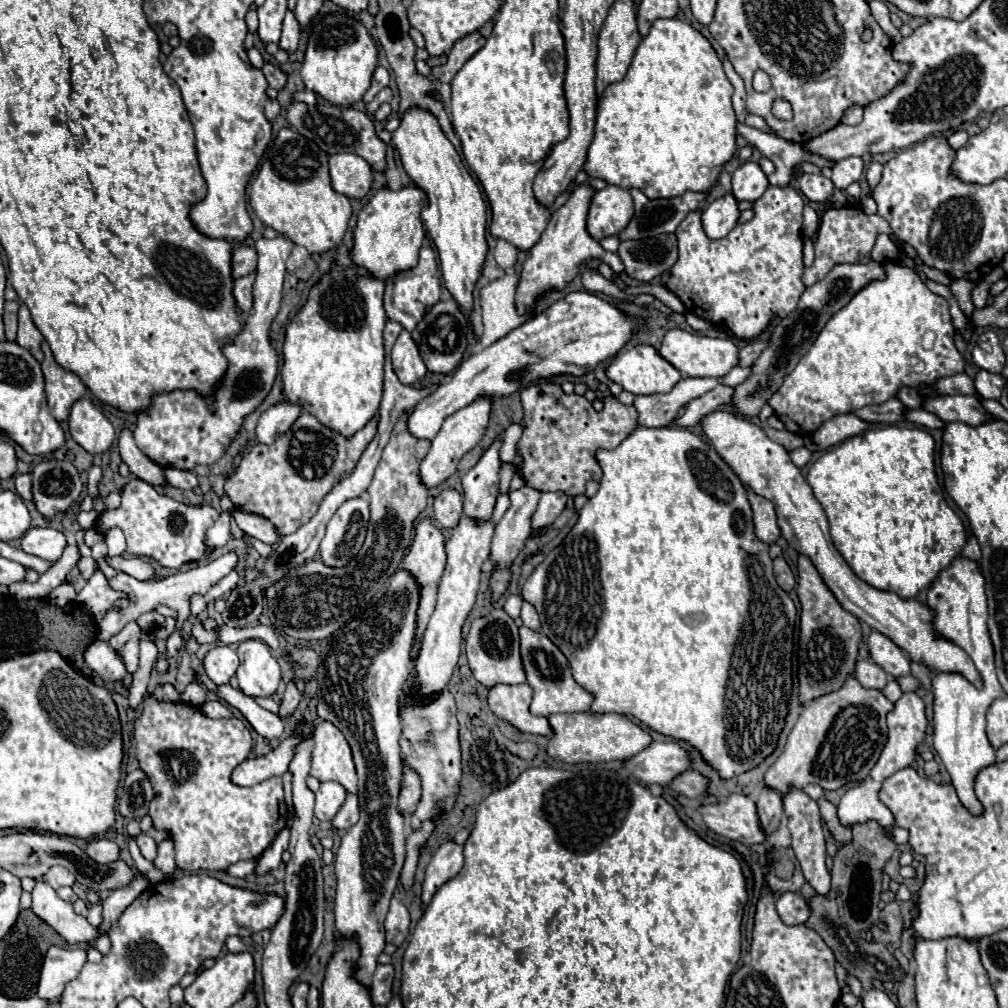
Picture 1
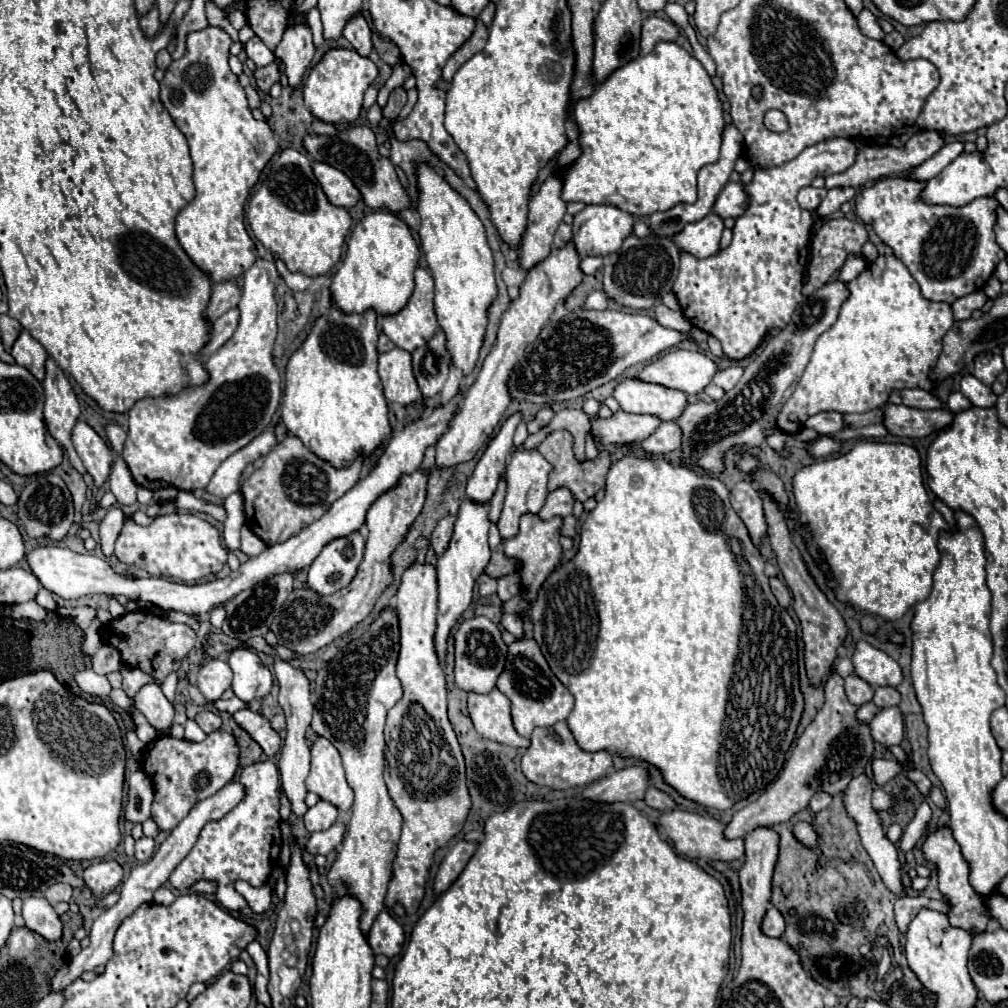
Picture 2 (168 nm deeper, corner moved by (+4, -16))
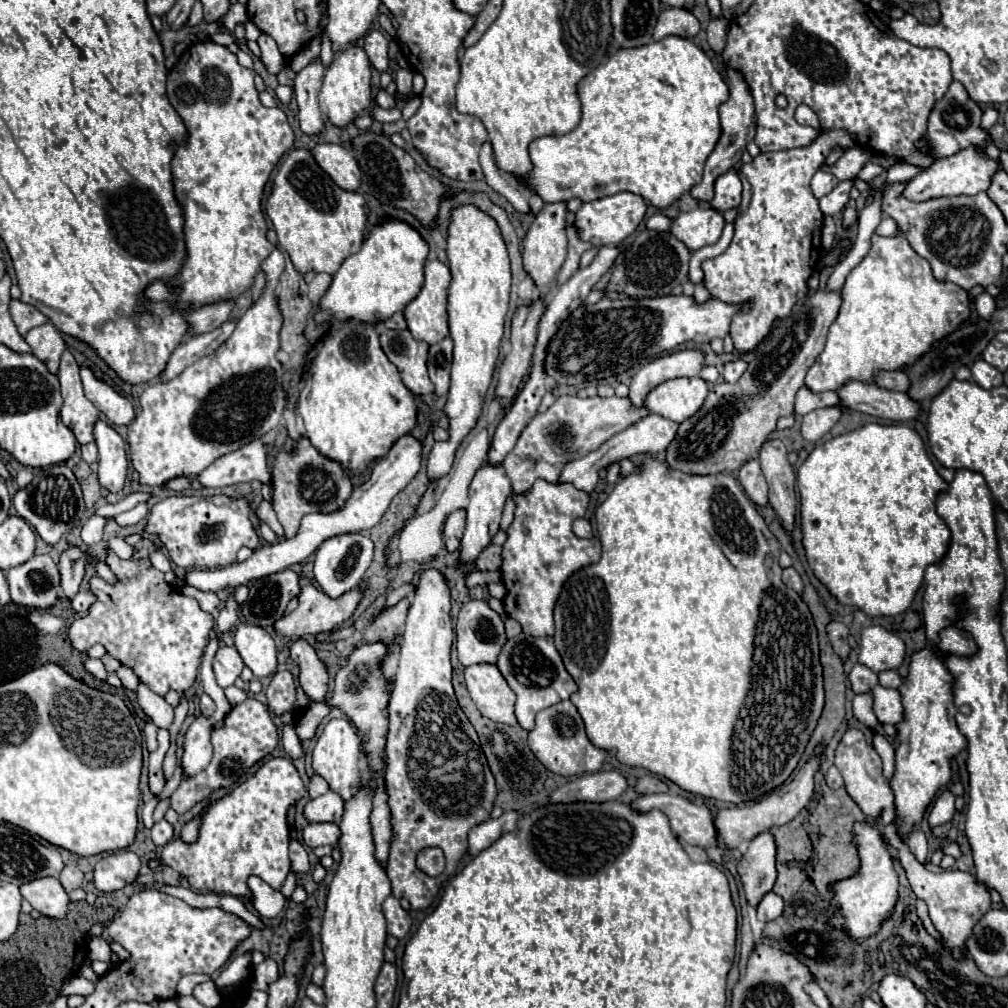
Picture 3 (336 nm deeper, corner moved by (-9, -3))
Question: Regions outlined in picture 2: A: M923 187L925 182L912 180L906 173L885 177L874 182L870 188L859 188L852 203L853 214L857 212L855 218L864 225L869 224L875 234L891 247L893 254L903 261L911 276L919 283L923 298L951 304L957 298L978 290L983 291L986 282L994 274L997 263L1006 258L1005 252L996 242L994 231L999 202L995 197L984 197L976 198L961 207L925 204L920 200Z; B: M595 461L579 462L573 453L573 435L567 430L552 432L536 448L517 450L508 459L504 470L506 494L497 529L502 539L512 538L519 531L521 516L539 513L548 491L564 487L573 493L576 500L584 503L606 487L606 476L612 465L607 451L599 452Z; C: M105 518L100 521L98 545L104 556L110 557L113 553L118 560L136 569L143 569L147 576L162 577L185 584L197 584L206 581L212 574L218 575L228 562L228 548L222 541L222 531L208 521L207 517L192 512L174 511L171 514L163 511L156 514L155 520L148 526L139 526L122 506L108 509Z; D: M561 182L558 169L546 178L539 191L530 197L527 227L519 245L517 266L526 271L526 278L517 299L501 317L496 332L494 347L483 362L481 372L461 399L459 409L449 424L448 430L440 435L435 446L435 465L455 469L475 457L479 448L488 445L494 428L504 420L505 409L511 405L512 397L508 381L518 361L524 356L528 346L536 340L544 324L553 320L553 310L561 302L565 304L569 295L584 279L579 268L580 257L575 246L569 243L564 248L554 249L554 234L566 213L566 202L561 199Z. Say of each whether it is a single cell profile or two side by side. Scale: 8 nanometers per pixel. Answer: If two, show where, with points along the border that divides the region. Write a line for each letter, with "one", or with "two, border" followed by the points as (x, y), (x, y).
A: one
B: two, border (535, 449), (553, 467), (547, 477), (548, 490)
C: two, border (127, 514), (116, 537), (113, 546), (114, 552)
D: two, border (553, 248), (543, 259), (526, 271)

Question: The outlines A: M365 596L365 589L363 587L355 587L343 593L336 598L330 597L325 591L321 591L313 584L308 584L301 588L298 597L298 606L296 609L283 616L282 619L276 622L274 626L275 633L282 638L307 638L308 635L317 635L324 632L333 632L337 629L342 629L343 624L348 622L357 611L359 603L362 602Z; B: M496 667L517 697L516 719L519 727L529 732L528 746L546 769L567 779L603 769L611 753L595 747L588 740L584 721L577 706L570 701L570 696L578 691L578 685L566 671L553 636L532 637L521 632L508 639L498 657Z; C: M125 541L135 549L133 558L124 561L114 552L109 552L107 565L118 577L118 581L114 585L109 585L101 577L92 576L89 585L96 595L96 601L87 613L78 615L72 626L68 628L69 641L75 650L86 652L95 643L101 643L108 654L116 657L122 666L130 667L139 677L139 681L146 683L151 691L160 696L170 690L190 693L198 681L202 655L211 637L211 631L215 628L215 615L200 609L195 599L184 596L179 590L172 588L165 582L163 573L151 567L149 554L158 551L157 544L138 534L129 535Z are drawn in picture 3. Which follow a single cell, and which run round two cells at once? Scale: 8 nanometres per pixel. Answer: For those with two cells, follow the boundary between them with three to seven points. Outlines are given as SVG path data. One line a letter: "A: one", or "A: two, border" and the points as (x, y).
A: one
B: two, border (569, 700), (556, 702), (540, 710), (535, 715), (534, 727), (528, 731)
C: one

